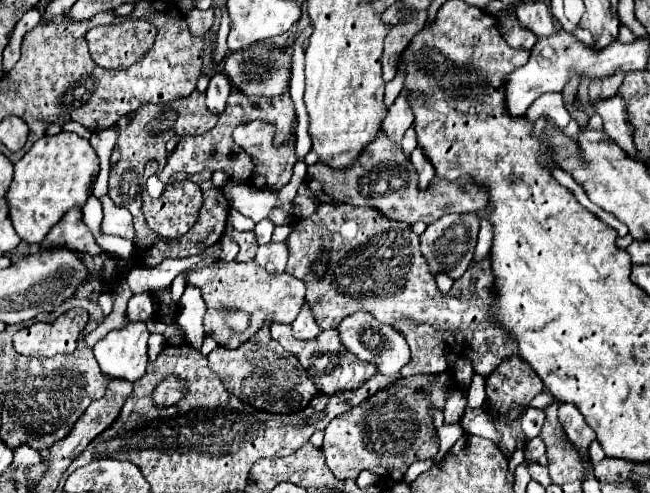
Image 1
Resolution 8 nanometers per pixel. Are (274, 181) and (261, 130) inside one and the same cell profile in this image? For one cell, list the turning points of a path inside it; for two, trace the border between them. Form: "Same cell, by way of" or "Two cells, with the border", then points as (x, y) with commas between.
Same cell, by way of (274, 156)

